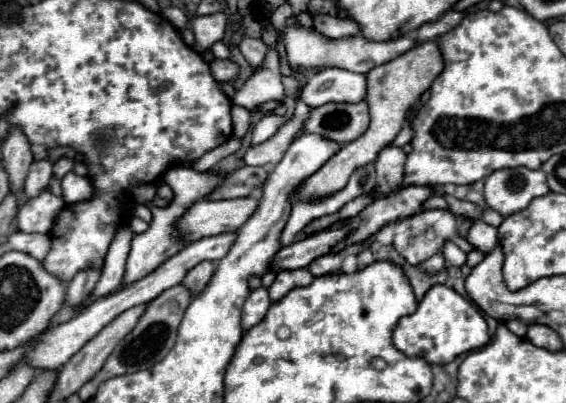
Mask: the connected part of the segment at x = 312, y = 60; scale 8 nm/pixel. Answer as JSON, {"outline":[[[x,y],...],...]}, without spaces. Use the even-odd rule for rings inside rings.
{"outline":[[[293,18],[287,22],[287,28],[281,32],[281,38],[287,46],[287,58],[291,68],[295,66],[337,66],[337,68],[345,68],[349,72],[369,72],[371,68],[385,64],[397,56],[401,56],[403,52],[411,50],[415,46],[415,40],[409,36],[401,36],[397,40],[387,40],[387,42],[371,42],[365,40],[363,36],[349,36],[349,38],[339,38],[339,40],[329,40],[323,34],[319,34],[317,30],[305,30],[305,28],[295,28],[293,26]]]}

